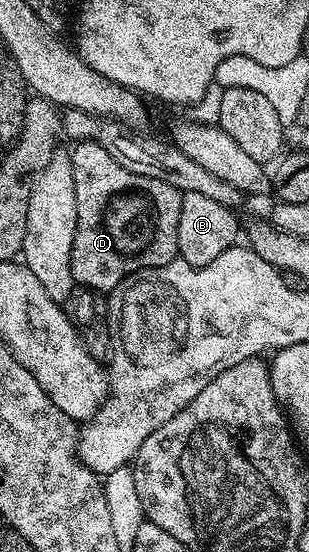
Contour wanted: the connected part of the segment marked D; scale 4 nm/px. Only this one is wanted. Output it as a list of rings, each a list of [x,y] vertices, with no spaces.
[[[91,141],[77,142],[69,150],[72,183],[76,183],[76,237],[72,239],[72,275],[79,286],[95,291],[115,289],[127,277],[143,270],[166,265],[178,257],[176,227],[180,227],[182,192],[160,179],[127,171]]]

